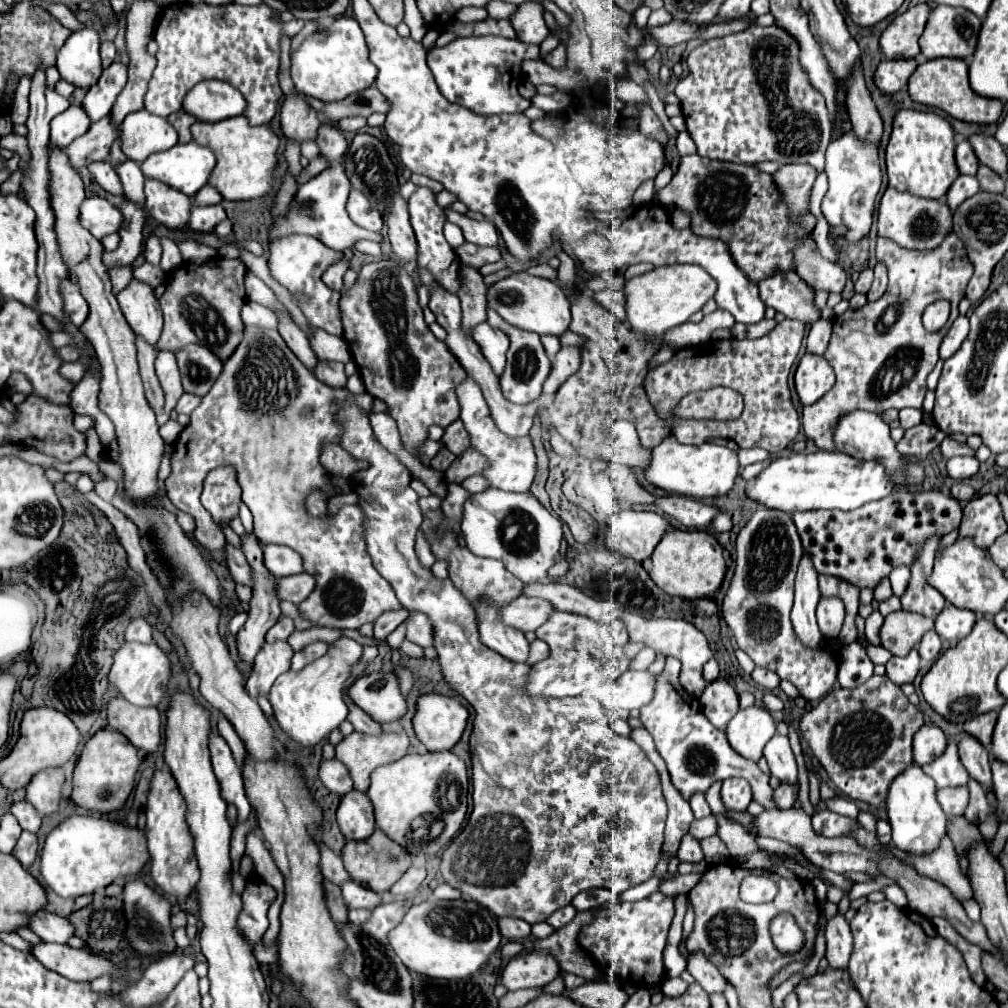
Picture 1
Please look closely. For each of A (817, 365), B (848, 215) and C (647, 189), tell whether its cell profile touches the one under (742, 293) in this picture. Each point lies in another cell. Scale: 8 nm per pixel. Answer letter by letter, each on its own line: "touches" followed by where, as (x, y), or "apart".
A: apart
B: apart
C: touches (644, 204)

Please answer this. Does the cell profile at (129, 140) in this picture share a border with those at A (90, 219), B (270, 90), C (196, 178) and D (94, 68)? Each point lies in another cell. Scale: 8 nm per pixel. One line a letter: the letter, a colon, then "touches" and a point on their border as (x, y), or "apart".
A: apart
B: touches (155, 113)
C: touches (158, 151)
D: apart

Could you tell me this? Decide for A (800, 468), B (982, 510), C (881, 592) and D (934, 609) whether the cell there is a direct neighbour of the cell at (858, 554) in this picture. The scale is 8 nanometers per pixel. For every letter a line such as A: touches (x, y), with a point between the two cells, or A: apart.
A: touches (842, 509)
B: touches (961, 518)
C: touches (881, 581)
D: touches (922, 548)

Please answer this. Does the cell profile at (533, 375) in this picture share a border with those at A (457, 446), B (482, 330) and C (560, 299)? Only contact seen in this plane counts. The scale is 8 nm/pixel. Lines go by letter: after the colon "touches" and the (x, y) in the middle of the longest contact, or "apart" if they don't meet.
A: apart
B: touches (497, 327)
C: touches (510, 323)

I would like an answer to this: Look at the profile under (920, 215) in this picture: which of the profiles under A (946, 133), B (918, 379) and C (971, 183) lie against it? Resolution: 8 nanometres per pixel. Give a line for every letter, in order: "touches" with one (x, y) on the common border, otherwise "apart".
A: touches (915, 194)
B: touches (913, 248)
C: touches (947, 206)

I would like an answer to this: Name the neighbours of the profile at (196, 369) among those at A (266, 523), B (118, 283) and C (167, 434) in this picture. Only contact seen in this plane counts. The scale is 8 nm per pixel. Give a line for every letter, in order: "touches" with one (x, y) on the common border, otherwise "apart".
A: touches (214, 381)
B: apart
C: apart

